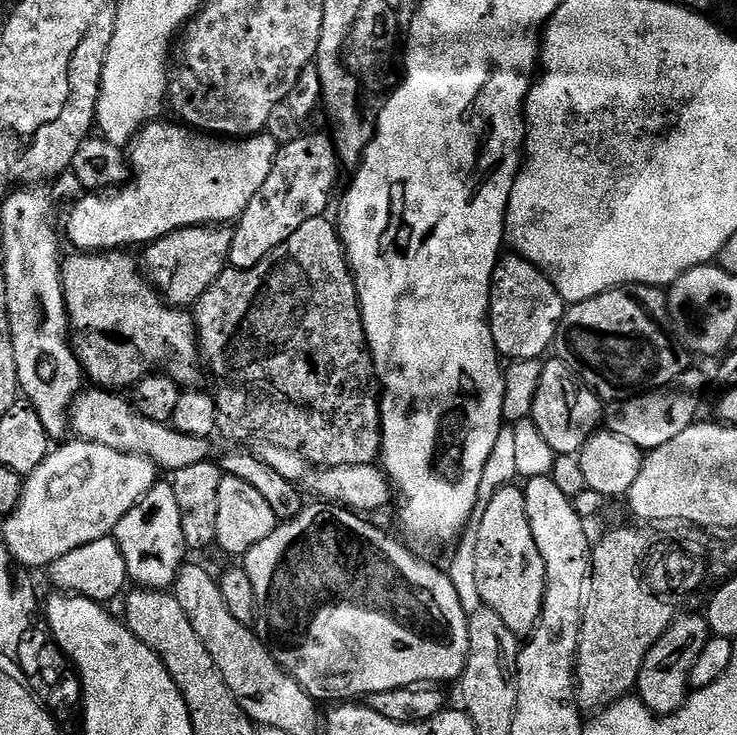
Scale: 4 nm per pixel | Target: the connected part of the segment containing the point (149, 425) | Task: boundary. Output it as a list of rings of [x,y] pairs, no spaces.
[[[92,390],[96,392],[84,392],[81,391],[79,395],[77,395],[76,399],[72,401],[72,407],[70,409],[70,428],[73,433],[79,439],[82,440],[89,440],[90,442],[94,442],[95,444],[101,444],[102,446],[110,446],[110,450],[118,450],[119,452],[129,452],[130,454],[134,454],[135,456],[146,456],[149,460],[152,460],[155,464],[157,469],[166,470],[165,473],[171,474],[177,472],[178,470],[184,469],[186,466],[195,466],[197,462],[202,462],[203,460],[212,460],[214,454],[212,454],[212,440],[202,437],[202,436],[187,436],[186,434],[182,434],[181,432],[177,432],[175,428],[169,426],[167,423],[158,423],[156,421],[147,420],[146,417],[142,417],[136,411],[131,403],[126,399],[123,400],[123,395],[115,394],[113,391],[110,390]]]

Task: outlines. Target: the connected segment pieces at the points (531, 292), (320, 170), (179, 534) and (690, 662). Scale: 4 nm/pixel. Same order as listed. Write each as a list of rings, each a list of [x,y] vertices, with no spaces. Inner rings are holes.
[[[515,254],[505,255],[497,260],[496,269],[492,275],[492,289],[488,299],[488,325],[494,338],[497,353],[505,361],[541,359],[544,351],[553,347],[556,331],[566,311],[566,302],[558,294],[558,290],[548,280],[544,273],[539,272],[529,260],[523,260]]]
[[[327,135],[324,136],[304,136],[301,140],[292,140],[279,149],[270,176],[263,183],[254,198],[250,199],[238,220],[232,228],[232,241],[230,242],[230,254],[228,263],[234,268],[253,268],[262,262],[262,258],[270,255],[275,248],[282,246],[298,226],[303,226],[305,222],[310,222],[310,218],[318,218],[327,213],[328,199],[332,196],[332,183],[336,180],[336,168],[338,161],[334,145]]]
[[[158,482],[147,494],[135,504],[118,522],[114,533],[116,544],[122,550],[122,558],[126,558],[128,579],[133,585],[142,588],[168,590],[175,585],[176,575],[186,563],[187,544],[183,538],[182,516],[178,514],[178,500],[174,498],[171,483]]]
[[[677,615],[673,619],[672,625],[662,634],[662,638],[658,638],[658,642],[654,642],[654,646],[650,646],[650,652],[646,654],[646,658],[642,662],[642,670],[636,679],[635,691],[638,693],[640,701],[653,715],[669,716],[684,705],[684,701],[690,695],[688,687],[690,670],[694,668],[698,654],[702,654],[704,644],[709,639],[708,625],[703,615]]]

